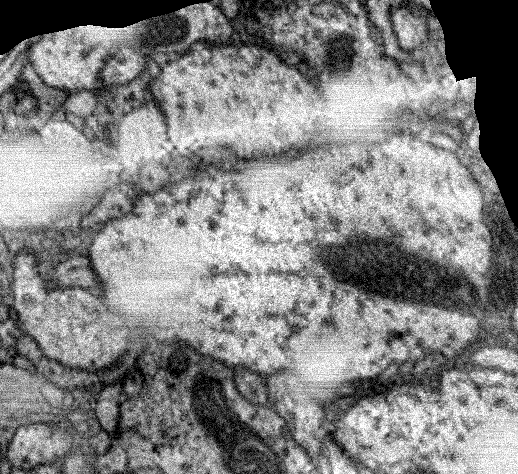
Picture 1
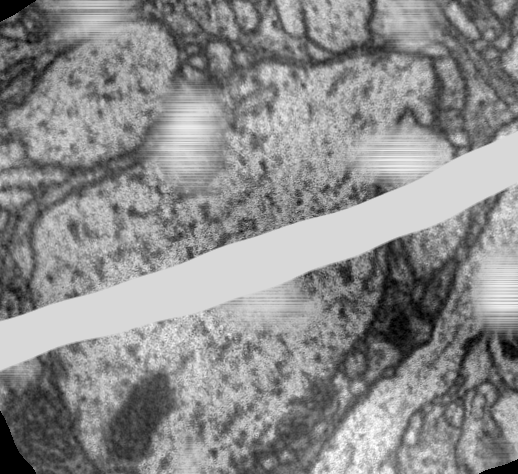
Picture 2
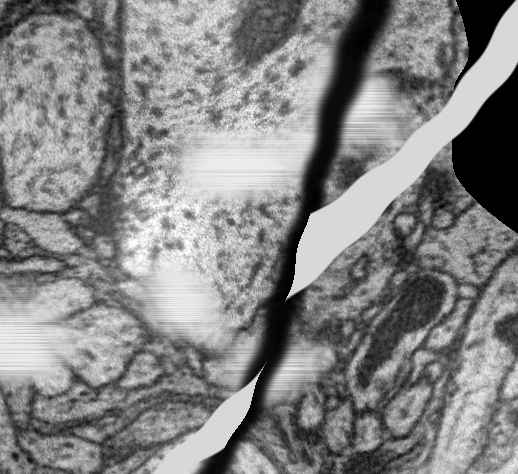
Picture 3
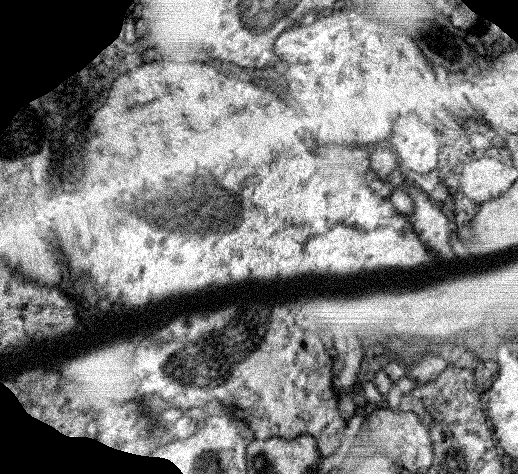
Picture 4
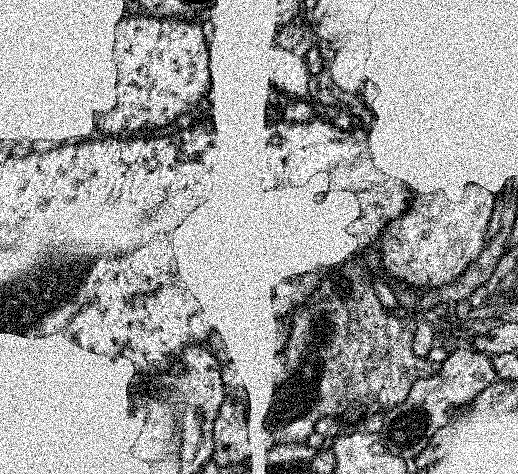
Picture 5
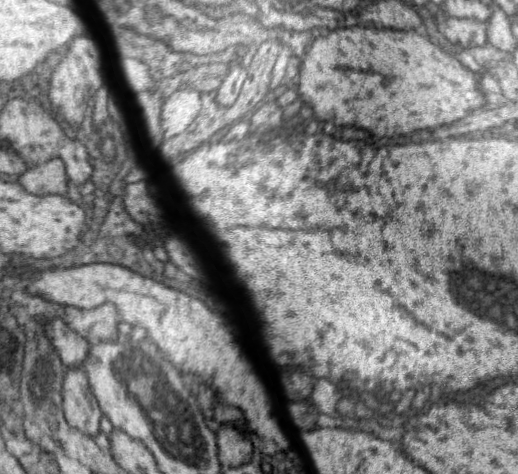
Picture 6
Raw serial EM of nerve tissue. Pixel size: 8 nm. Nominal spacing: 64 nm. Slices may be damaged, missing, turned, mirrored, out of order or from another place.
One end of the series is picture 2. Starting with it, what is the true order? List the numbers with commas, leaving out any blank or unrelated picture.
2, 6, 3, 5, 1, 4

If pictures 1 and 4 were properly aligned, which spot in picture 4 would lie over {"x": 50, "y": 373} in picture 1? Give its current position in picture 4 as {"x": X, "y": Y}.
{"x": 421, "y": 358}

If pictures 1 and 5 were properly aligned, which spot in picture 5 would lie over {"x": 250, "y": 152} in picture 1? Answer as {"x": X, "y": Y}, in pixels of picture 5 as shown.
{"x": 161, "y": 123}

